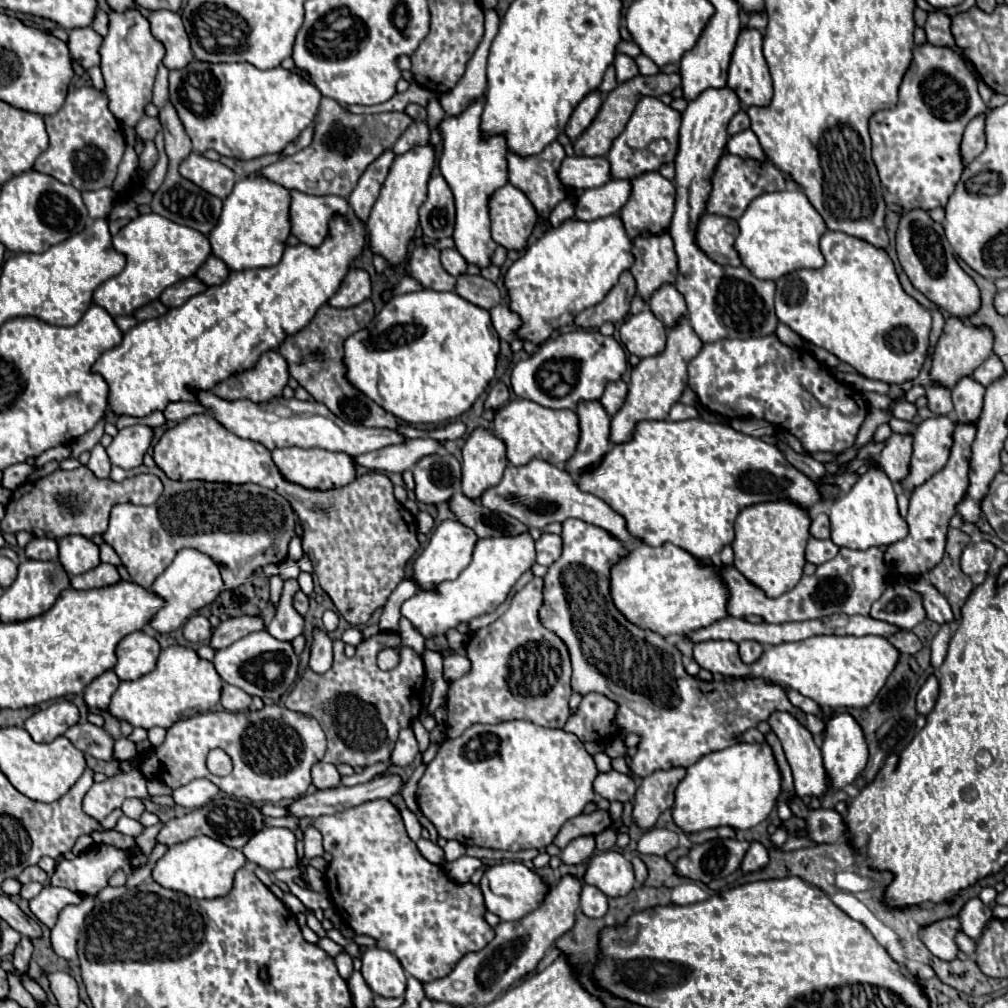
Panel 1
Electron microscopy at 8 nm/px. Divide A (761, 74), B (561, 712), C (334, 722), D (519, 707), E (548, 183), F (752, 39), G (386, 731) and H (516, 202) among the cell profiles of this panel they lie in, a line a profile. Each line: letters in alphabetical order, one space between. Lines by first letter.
A F
B D
C G
E
H

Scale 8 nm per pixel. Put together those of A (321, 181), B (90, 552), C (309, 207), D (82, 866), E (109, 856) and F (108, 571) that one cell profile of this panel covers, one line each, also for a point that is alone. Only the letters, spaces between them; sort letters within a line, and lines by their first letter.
A
B
C
D E
F

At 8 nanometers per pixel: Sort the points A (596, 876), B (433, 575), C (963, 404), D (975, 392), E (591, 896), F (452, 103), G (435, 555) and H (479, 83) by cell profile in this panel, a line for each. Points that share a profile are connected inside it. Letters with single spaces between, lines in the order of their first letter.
A
B G
C D
E
F H

